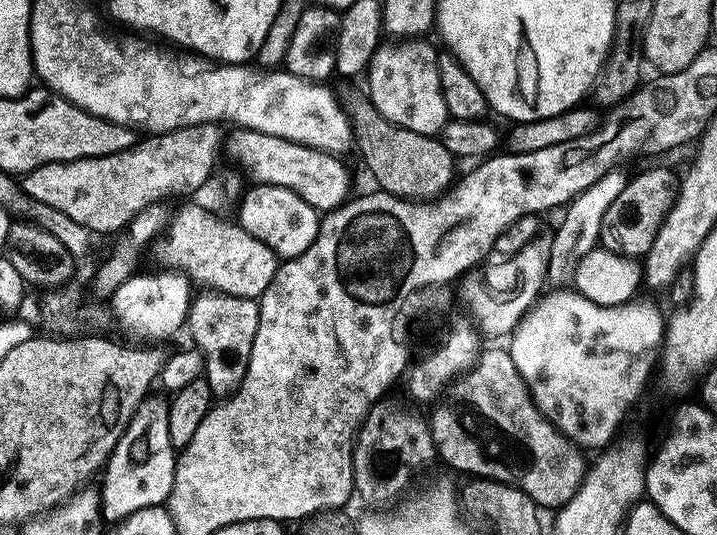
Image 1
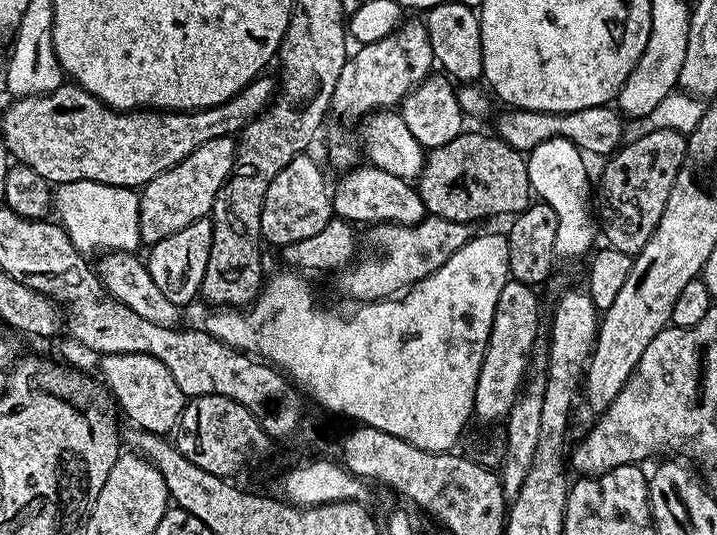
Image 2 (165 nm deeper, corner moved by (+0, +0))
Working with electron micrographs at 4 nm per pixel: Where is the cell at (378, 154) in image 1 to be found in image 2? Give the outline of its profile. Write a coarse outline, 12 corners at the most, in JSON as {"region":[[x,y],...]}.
{"region":[[465,130],[424,157],[425,213],[515,217],[534,193],[525,153]]}

